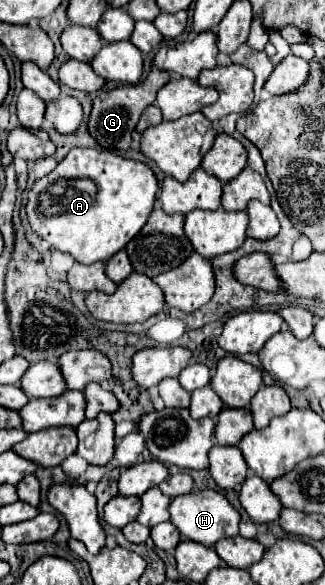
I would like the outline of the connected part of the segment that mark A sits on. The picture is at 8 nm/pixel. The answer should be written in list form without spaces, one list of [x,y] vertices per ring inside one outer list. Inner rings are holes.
[[[73,148],[59,166],[37,180],[29,192],[31,228],[55,250],[69,252],[81,264],[109,260],[147,222],[159,182],[153,170],[109,150]]]

